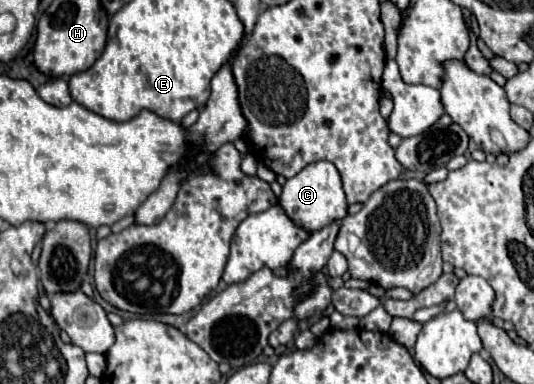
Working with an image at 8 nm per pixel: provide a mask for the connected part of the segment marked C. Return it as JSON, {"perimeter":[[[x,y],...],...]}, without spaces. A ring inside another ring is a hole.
{"perimeter":[[[317,162],[317,164],[305,166],[297,176],[293,176],[285,182],[283,192],[279,196],[279,206],[293,220],[293,224],[305,232],[321,230],[323,226],[345,218],[347,200],[345,200],[343,188],[341,188],[341,176],[337,172],[337,168],[333,168],[333,164],[329,164],[329,162]]]}

